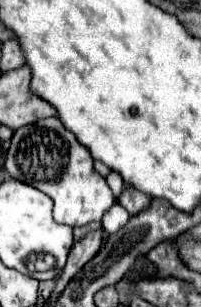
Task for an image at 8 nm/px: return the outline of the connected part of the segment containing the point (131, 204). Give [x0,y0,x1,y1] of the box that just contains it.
[117,187,151,217]

